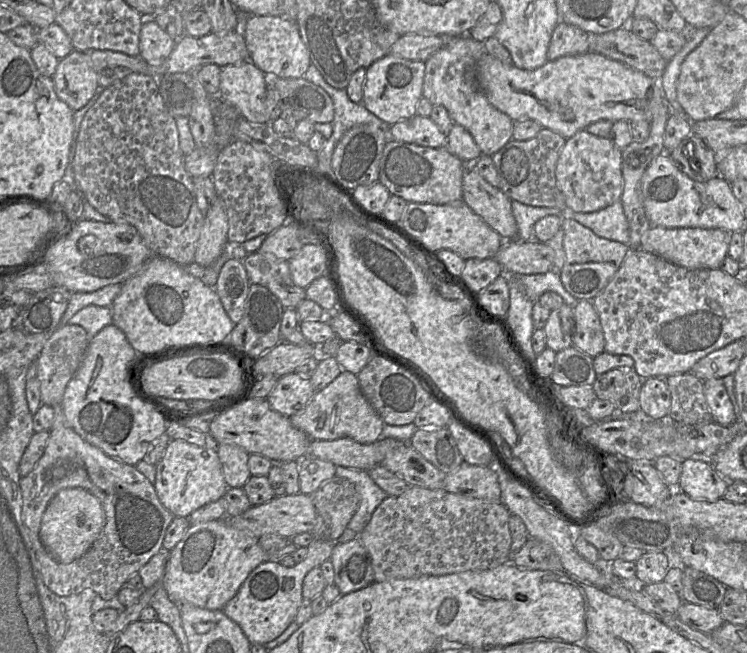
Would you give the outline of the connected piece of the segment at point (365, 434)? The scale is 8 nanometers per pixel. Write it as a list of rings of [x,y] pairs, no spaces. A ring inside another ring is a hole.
[[[347,370],[324,389],[315,392],[309,403],[289,419],[312,440],[350,438],[361,444],[371,444],[381,438],[384,427],[383,420],[363,395],[357,375]]]

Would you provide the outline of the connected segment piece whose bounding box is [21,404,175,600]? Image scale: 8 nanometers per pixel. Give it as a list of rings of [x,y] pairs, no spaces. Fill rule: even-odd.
[[[61,404],[53,408],[54,421],[49,430],[45,451],[33,470],[21,478],[22,517],[29,529],[44,583],[53,593],[59,596],[69,596],[80,593],[84,589],[92,589],[103,599],[110,600],[117,597],[117,593],[128,579],[138,573],[151,557],[164,550],[165,533],[175,516],[162,505],[154,484],[139,472],[135,465],[117,460],[85,441],[68,423]],[[76,487],[91,492],[100,500],[105,512],[105,524],[99,536],[83,556],[71,563],[64,564],[57,561],[48,552],[41,541],[40,528],[43,514],[51,499],[62,489]]]

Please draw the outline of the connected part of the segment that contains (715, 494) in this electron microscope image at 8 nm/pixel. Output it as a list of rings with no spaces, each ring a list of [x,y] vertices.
[[[689,458],[681,462],[677,490],[693,500],[715,502],[723,498],[729,481],[721,476],[706,458]]]

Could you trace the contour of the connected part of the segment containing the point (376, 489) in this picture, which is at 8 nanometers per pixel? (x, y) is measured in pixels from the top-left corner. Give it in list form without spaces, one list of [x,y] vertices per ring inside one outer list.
[[[336,466],[335,476],[346,478],[353,482],[360,494],[360,505],[348,523],[347,528],[361,534],[375,509],[388,495],[372,480],[365,470]]]

